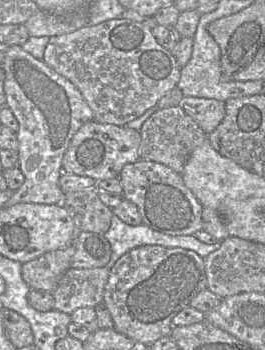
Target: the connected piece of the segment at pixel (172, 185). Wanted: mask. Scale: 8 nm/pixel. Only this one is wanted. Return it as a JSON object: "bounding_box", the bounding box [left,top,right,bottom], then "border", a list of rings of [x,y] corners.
{"bounding_box":[118,159,203,236],"border":[[[140,159],[126,164],[118,178],[123,198],[137,207],[144,225],[171,236],[193,235],[202,230],[203,206],[186,187],[179,173],[163,164]]]}

